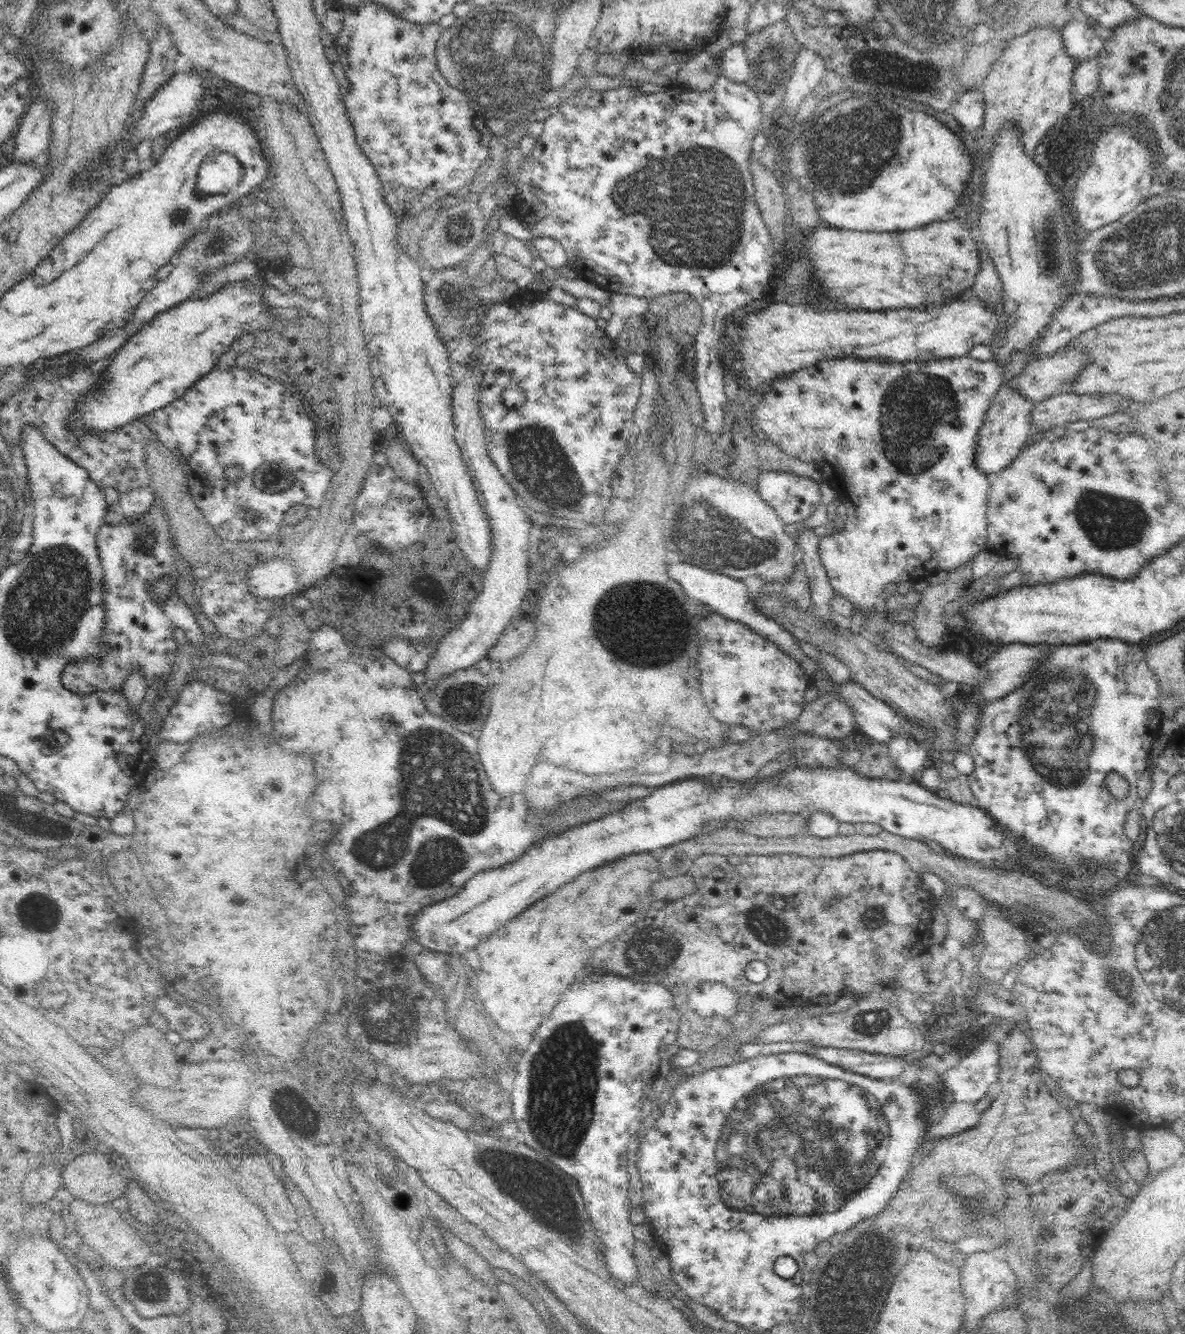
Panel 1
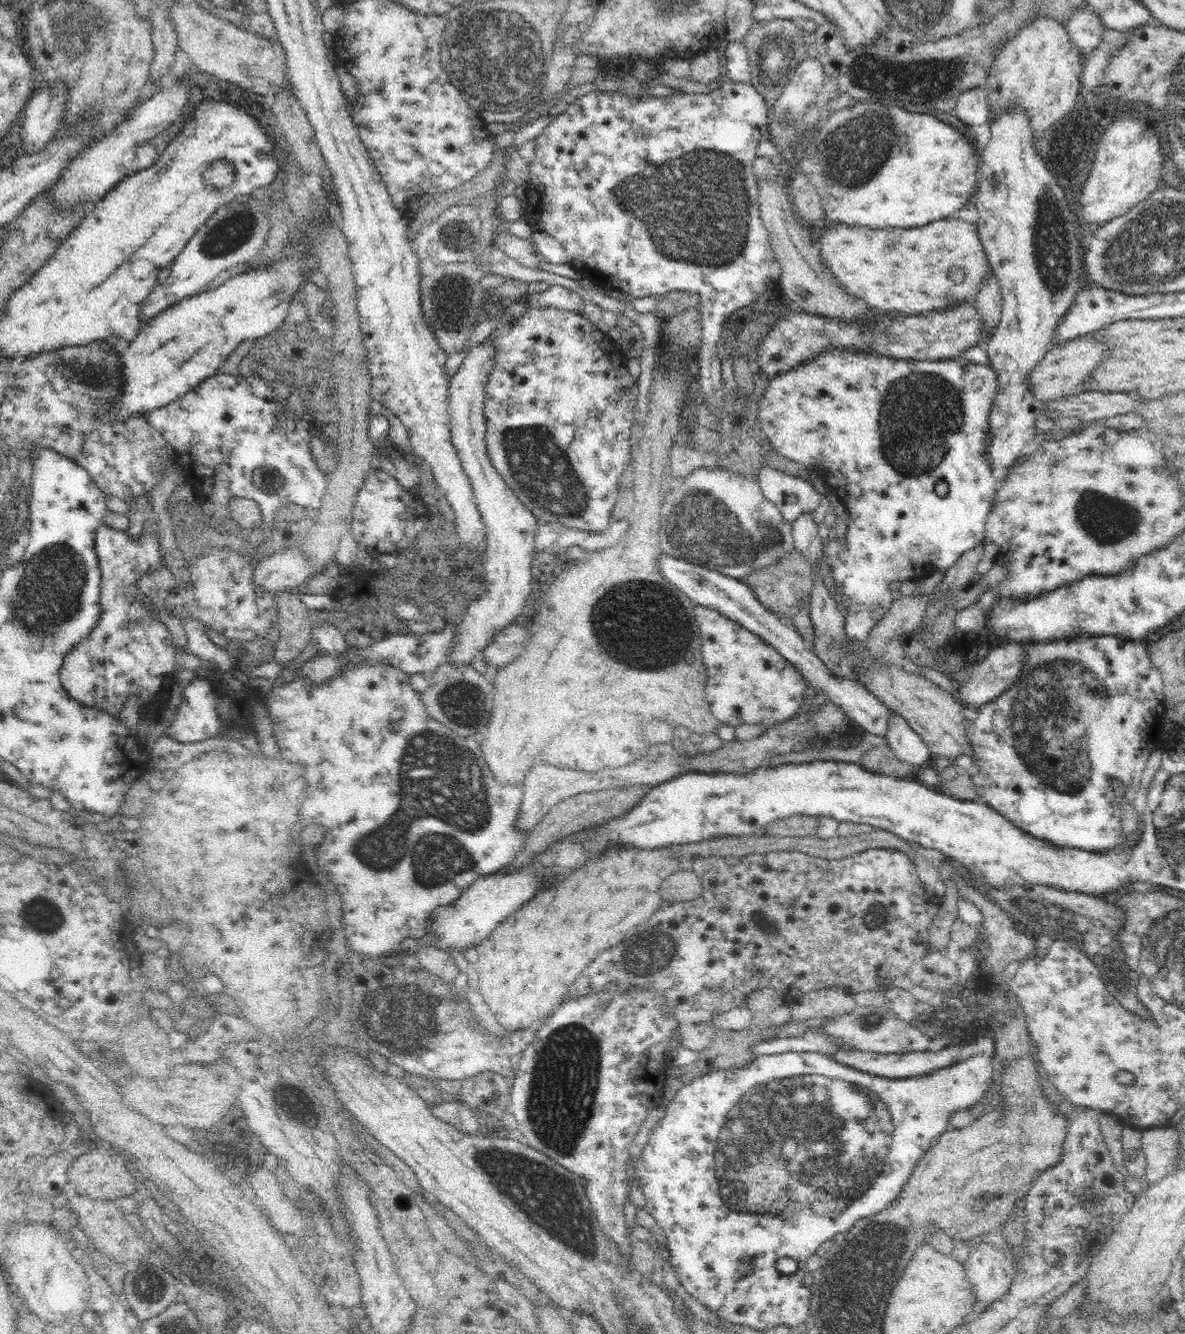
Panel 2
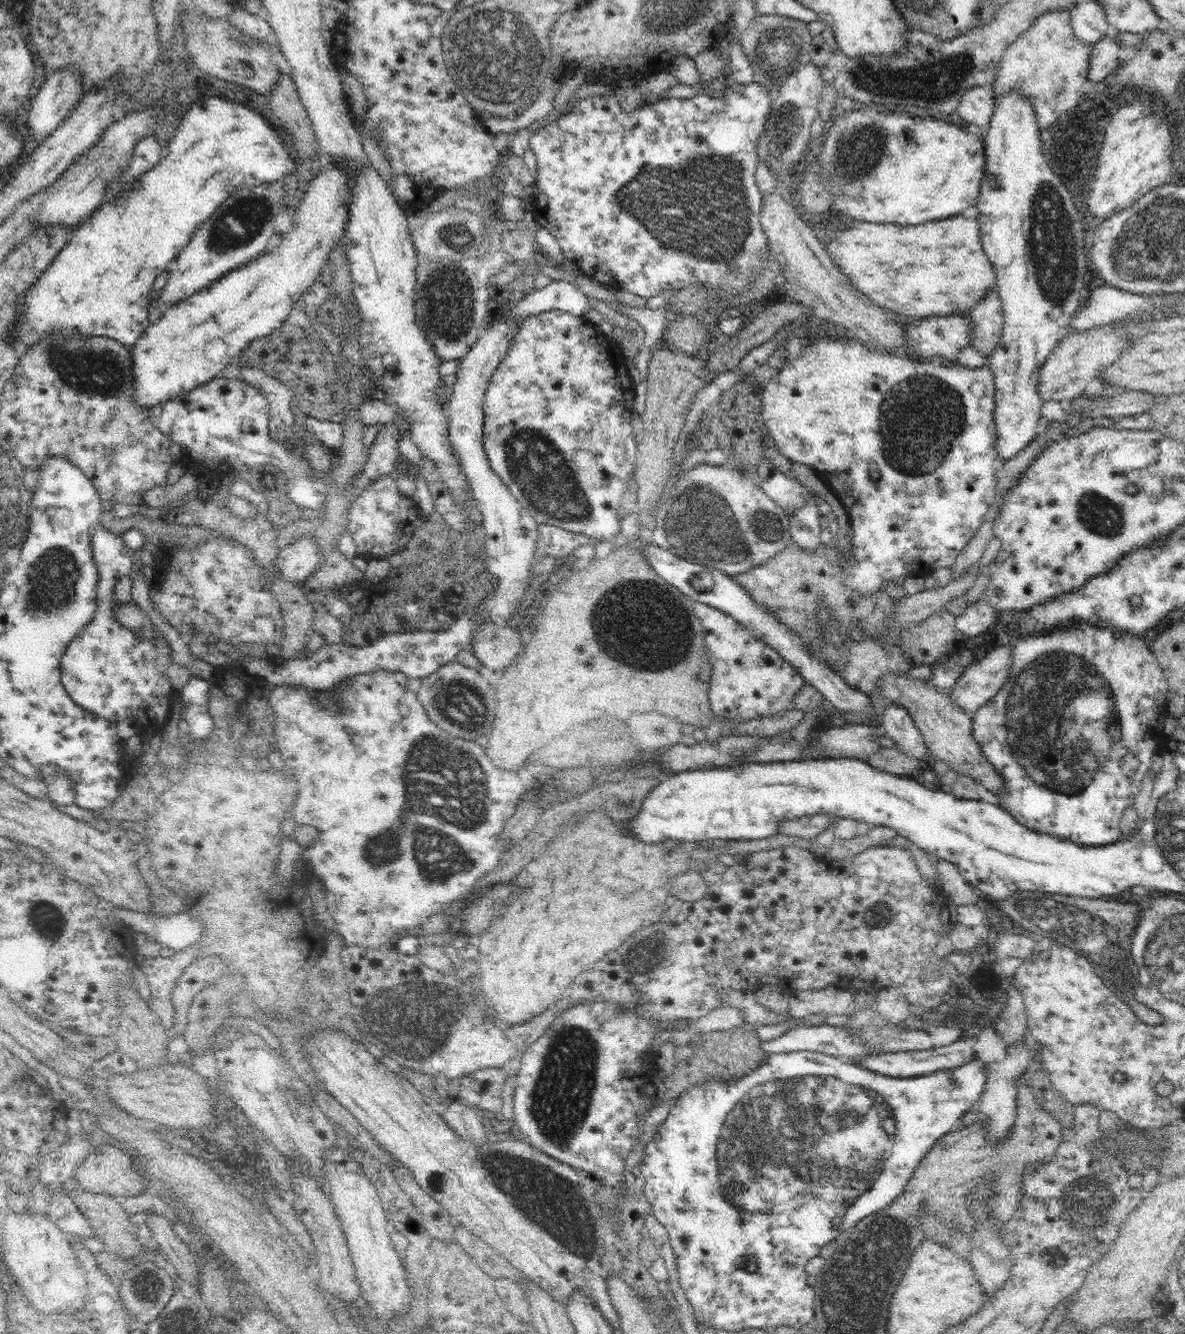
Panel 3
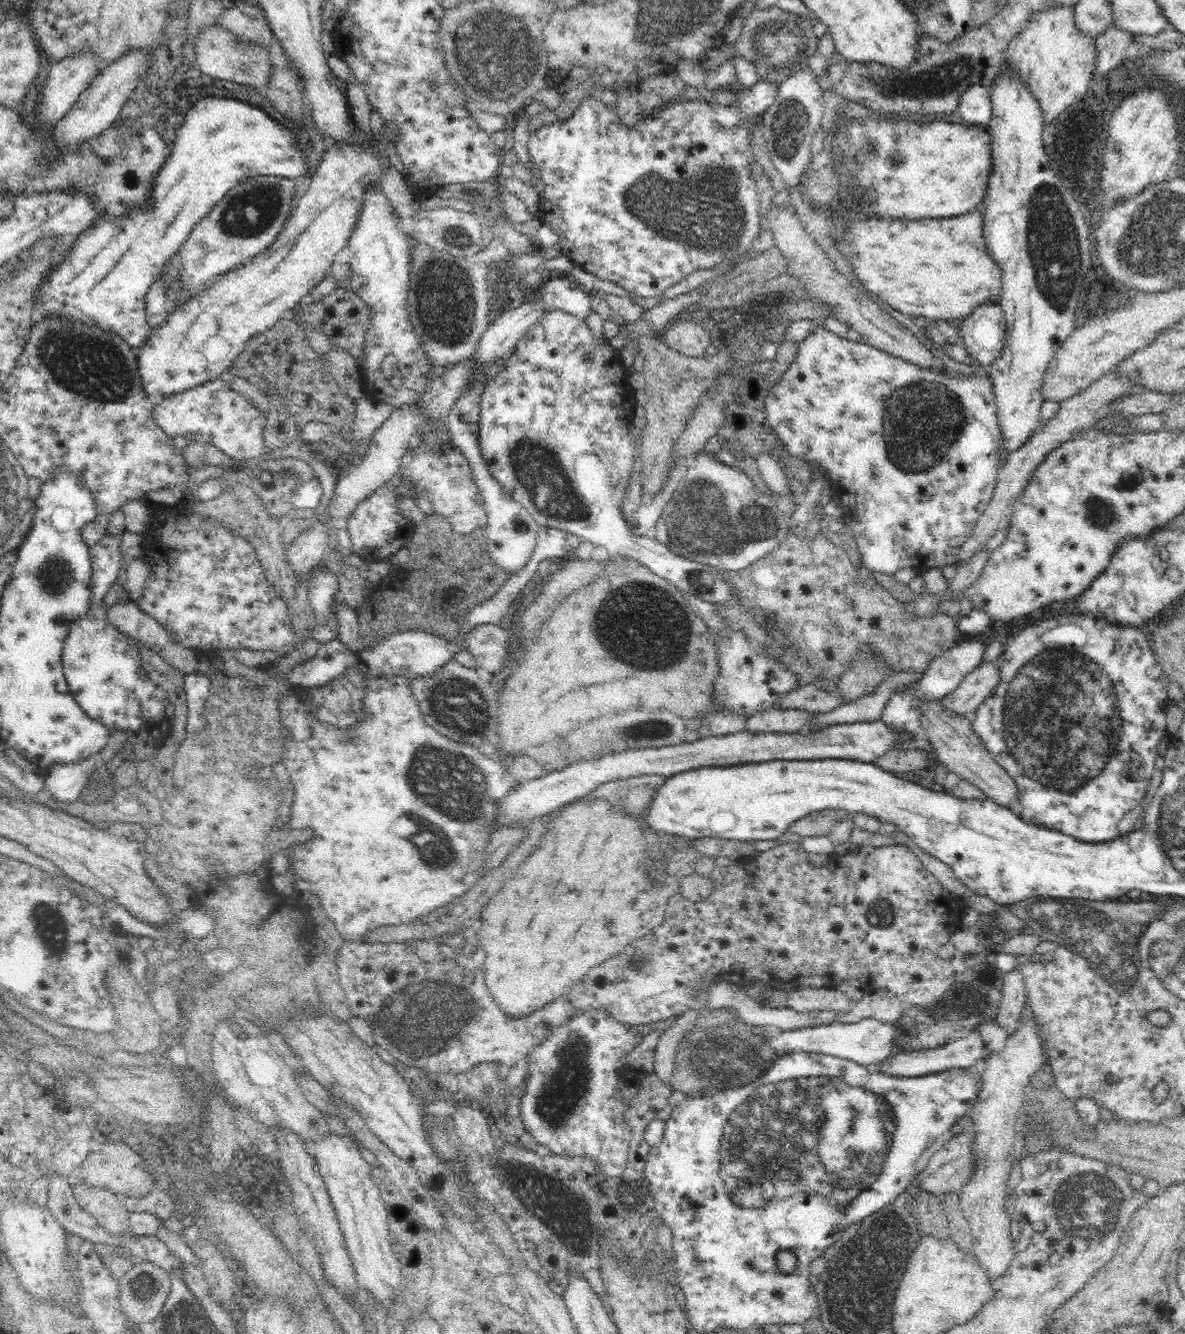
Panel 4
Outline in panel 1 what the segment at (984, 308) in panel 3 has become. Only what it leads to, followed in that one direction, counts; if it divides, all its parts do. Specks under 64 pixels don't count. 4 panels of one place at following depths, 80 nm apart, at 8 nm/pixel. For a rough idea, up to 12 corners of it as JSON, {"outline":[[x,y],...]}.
{"outline":[[986,250],[974,294],[988,306],[1000,304],[1002,281]]}

